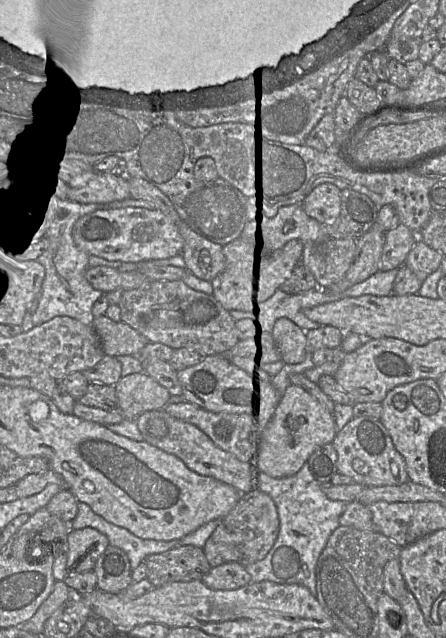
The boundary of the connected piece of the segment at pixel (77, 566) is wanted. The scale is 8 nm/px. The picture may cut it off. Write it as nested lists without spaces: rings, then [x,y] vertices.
[[[93,528],[71,529],[66,542],[66,576],[93,570],[98,557],[109,546],[107,537]]]

